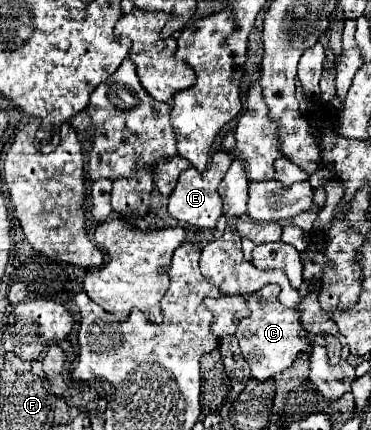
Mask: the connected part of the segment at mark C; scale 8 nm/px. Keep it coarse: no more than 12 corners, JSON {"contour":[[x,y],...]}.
{"contour":[[279,285],[247,299],[235,333],[257,381],[313,349]]}

